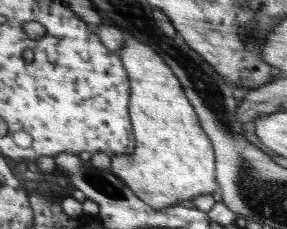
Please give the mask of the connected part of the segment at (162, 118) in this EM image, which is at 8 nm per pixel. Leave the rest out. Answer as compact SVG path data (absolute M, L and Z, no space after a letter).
M139 39L126 40L120 58L124 58L123 65L131 81L130 116L136 144L131 154L110 156L110 171L152 208L168 208L182 200L212 194L216 190L213 144L199 122L199 115L192 110L190 99L184 96L179 78L158 51Z

